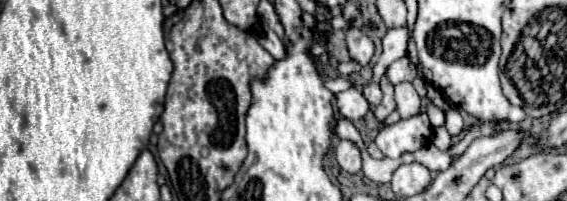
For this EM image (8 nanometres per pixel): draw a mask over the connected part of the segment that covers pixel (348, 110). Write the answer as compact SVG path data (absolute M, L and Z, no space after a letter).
M347 89L343 93L337 93L337 107L339 107L341 115L349 121L363 119L367 115L367 111L371 109L369 101L357 89Z

